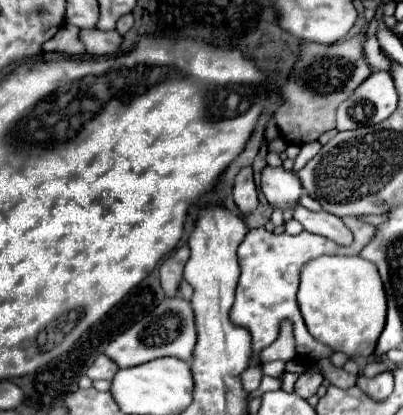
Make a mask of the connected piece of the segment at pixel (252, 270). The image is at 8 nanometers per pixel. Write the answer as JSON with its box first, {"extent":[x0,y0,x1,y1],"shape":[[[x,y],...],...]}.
{"extent":[230,217,376,365],"shape":[[[356,217],[343,218],[344,223],[352,235],[354,243],[350,247],[342,247],[326,237],[302,231],[298,235],[288,235],[288,233],[270,233],[264,227],[250,229],[244,243],[238,247],[237,256],[242,267],[242,275],[238,281],[236,289],[236,301],[230,311],[230,319],[234,325],[244,327],[252,335],[252,357],[250,365],[260,365],[260,351],[268,345],[272,345],[280,333],[280,323],[282,321],[292,321],[294,329],[294,339],[296,339],[296,357],[304,363],[314,363],[322,357],[330,359],[334,351],[326,349],[324,343],[316,341],[300,315],[298,303],[296,303],[296,291],[300,283],[300,267],[320,255],[358,255],[360,249],[376,235],[376,227],[360,221]]]}

